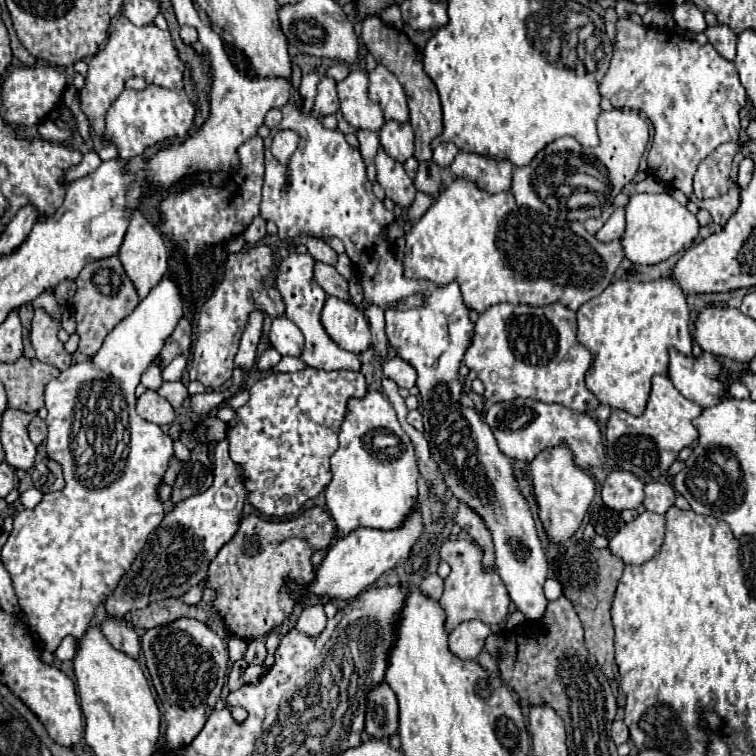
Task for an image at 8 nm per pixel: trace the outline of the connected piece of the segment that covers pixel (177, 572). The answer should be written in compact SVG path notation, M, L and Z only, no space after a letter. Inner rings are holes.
M223 439L215 447L215 481L213 485L201 493L193 495L179 505L173 507L171 513L163 517L159 527L149 535L149 543L137 555L135 563L131 565L129 573L119 581L115 593L107 599L105 611L113 619L123 619L123 615L131 609L143 609L153 601L167 599L167 597L183 597L193 585L199 585L207 577L209 563L215 559L217 551L235 535L239 527L239 519L243 507L247 503L247 489L245 477L241 475L243 467L233 463L229 457L229 441ZM229 485L237 491L239 501L235 509L221 511L217 509L213 497L219 487Z

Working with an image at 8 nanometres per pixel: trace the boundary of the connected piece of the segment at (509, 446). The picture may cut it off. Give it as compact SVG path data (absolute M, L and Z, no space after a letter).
M513 399L513 401L501 401L501 403L493 403L487 411L485 411L485 421L491 427L499 449L511 457L511 459L519 459L519 461L531 461L539 451L553 447L561 441L565 441L575 455L575 463L583 469L589 467L599 467L605 463L605 449L603 449L603 441L601 441L601 431L595 419L591 419L585 413L577 413L571 411L567 407L561 405L547 405L535 399Z

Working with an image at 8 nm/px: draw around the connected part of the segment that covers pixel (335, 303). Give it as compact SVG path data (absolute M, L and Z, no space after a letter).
M327 297L321 311L321 323L327 335L345 351L363 353L371 345L369 321L363 311L343 299Z

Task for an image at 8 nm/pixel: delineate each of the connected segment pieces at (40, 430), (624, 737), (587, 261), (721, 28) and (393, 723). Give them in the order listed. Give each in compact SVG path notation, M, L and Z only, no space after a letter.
M35 416L28 425L28 435L35 445L39 445L45 437L47 437L47 424L46 422Z
M615 719L613 721L613 729L611 729L611 737L617 745L621 743L627 743L629 741L629 731L627 731L627 725L621 721L621 719Z
M455 179L441 191L429 211L405 235L403 275L407 279L427 279L439 287L457 281L465 307L477 313L483 313L497 303L561 303L577 311L585 301L603 293L603 289L611 283L623 255L625 253L621 251L619 239L617 243L601 243L595 235L587 233L579 221L553 219L529 207L517 207L511 191L489 195L475 183Z
M715 25L715 27L707 27L705 31L709 43L717 49L717 53L721 57L725 57L727 61L735 59L735 43L737 43L737 35L727 27L727 25Z
M381 683L367 697L365 731L375 739L389 739L397 727L397 697L387 683Z

